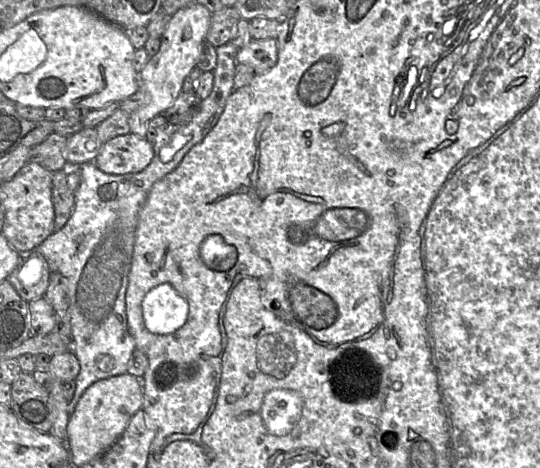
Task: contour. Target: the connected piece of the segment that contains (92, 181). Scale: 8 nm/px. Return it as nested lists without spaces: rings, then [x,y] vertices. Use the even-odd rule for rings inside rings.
[[[232,42],[216,47],[217,65],[213,70],[214,84],[210,95],[202,100],[198,113],[189,123],[184,125],[168,123],[164,130],[157,135],[157,140],[153,143],[154,157],[142,171],[128,174],[107,174],[97,167],[95,161],[80,164],[81,181],[76,191],[74,191],[75,206],[70,218],[60,230],[55,230],[32,250],[42,254],[51,272],[60,272],[68,279],[69,312],[72,329],[72,349],[69,350],[76,355],[80,364],[80,371],[75,379],[74,397],[68,404],[70,416],[75,411],[82,394],[90,385],[101,379],[127,373],[128,361],[136,345],[128,327],[125,294],[132,264],[140,210],[154,183],[175,170],[189,150],[197,143],[200,143],[219,121],[227,99],[234,91],[235,68],[238,63],[237,53],[239,49],[241,48],[238,48]]]

